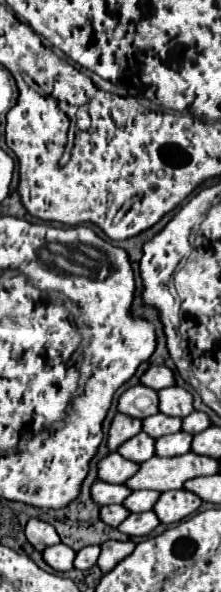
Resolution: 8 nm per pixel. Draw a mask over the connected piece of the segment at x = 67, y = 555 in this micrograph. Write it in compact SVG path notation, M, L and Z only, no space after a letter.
M55 544L55 546L51 546L51 548L47 548L47 550L43 552L45 562L47 562L53 570L59 570L59 572L71 570L75 556L77 556L77 554L75 554L69 546L65 546L65 544Z

